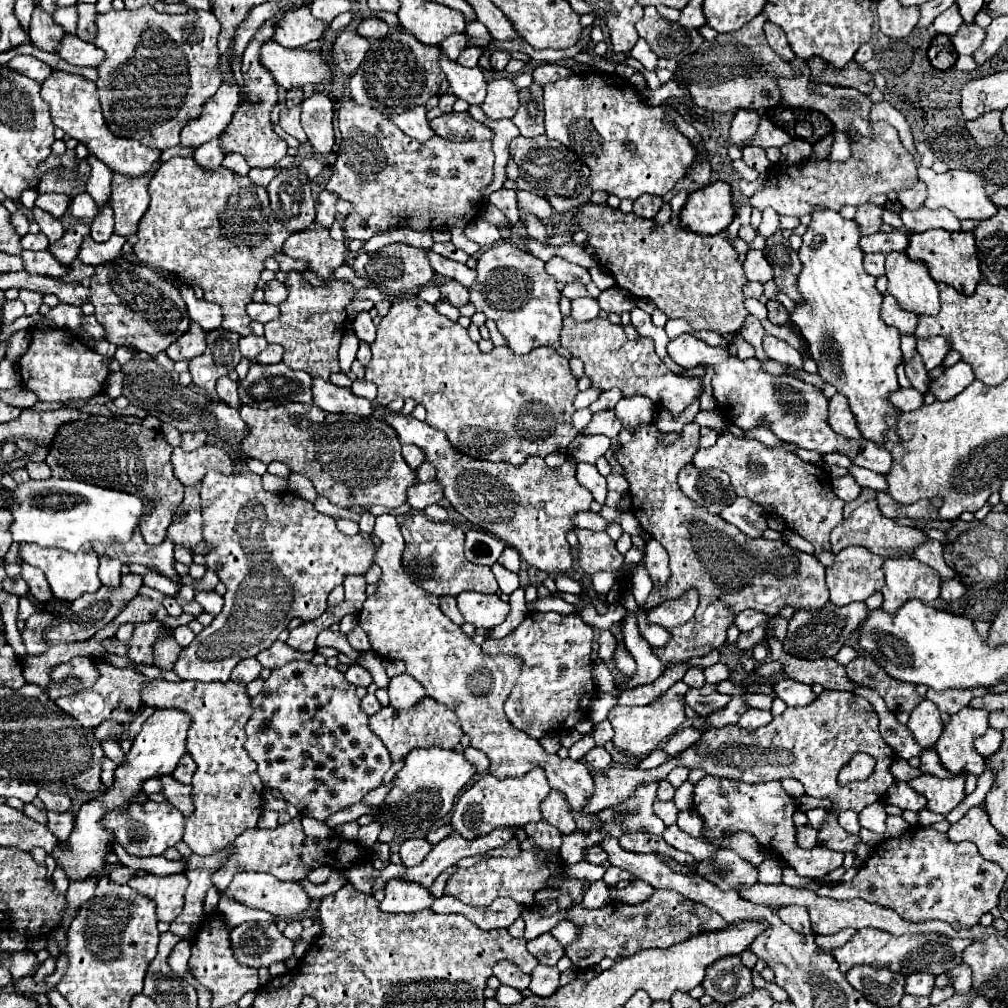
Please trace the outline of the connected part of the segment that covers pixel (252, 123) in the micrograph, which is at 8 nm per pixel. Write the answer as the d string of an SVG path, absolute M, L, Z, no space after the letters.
M279 11L271 21L267 21L259 33L253 37L253 41L247 45L243 59L241 59L241 71L243 71L243 81L245 81L245 97L249 97L249 103L245 103L241 99L237 113L233 115L231 123L227 125L225 133L221 133L221 151L223 153L241 153L245 157L245 161L249 163L249 167L277 167L279 161L287 155L287 143L273 131L273 125L269 121L271 109L273 105L277 105L277 85L273 81L273 77L269 75L267 69L261 67L259 63L259 47L261 43L269 41L273 37L273 25L277 23L277 19L283 15L283 11Z

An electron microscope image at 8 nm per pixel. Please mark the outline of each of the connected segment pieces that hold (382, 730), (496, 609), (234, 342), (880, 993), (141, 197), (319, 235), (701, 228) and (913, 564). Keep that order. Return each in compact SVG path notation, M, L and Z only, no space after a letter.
M423 697L413 709L395 709L383 707L379 713L369 717L369 729L383 741L389 749L391 759L403 759L415 747L441 747L441 749L455 749L461 743L463 729L457 721L457 715L445 705L433 701L431 697Z
M461 593L457 595L457 607L467 623L477 629L489 629L505 621L509 613L509 603L501 601L497 595L483 593Z
M215 329L207 333L207 349L203 355L189 361L189 373L193 377L193 385L209 391L215 399L215 383L219 377L235 371L241 361L241 353L237 349L239 335L227 333L225 329Z
M855 965L845 977L873 1005L899 1005L905 993L905 977L901 973L893 973L891 969L879 969L875 965Z
M113 175L113 211L115 211L115 235L129 237L137 233L137 225L149 207L147 193L149 177L121 177Z
M311 223L305 231L289 235L283 253L293 259L303 259L319 279L331 279L333 271L347 259L347 245L331 239L327 227Z
M715 181L691 193L681 211L683 227L703 235L721 233L731 225L733 217L735 205L727 181Z
M885 559L883 563L885 585L883 593L883 609L895 613L905 601L919 599L923 603L931 603L939 597L941 577L939 573L917 561L917 559Z

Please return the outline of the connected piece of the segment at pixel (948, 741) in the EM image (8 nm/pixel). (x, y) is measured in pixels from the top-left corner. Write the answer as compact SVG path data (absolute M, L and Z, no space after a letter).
M963 707L951 721L945 725L935 751L943 767L951 773L973 773L979 777L985 769L985 759L973 749L973 741L989 729L989 713L985 709Z

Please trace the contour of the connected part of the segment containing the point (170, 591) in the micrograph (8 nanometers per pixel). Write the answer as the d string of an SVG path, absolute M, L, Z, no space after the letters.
M131 564L129 571L141 575L145 585L149 585L149 587L153 587L153 589L159 589L159 591L163 591L165 595L175 597L175 595L179 593L179 587L173 585L171 579L167 579L167 577L163 577L163 575L159 575L159 573L153 573L153 571L149 571L147 567L143 567L143 565Z

